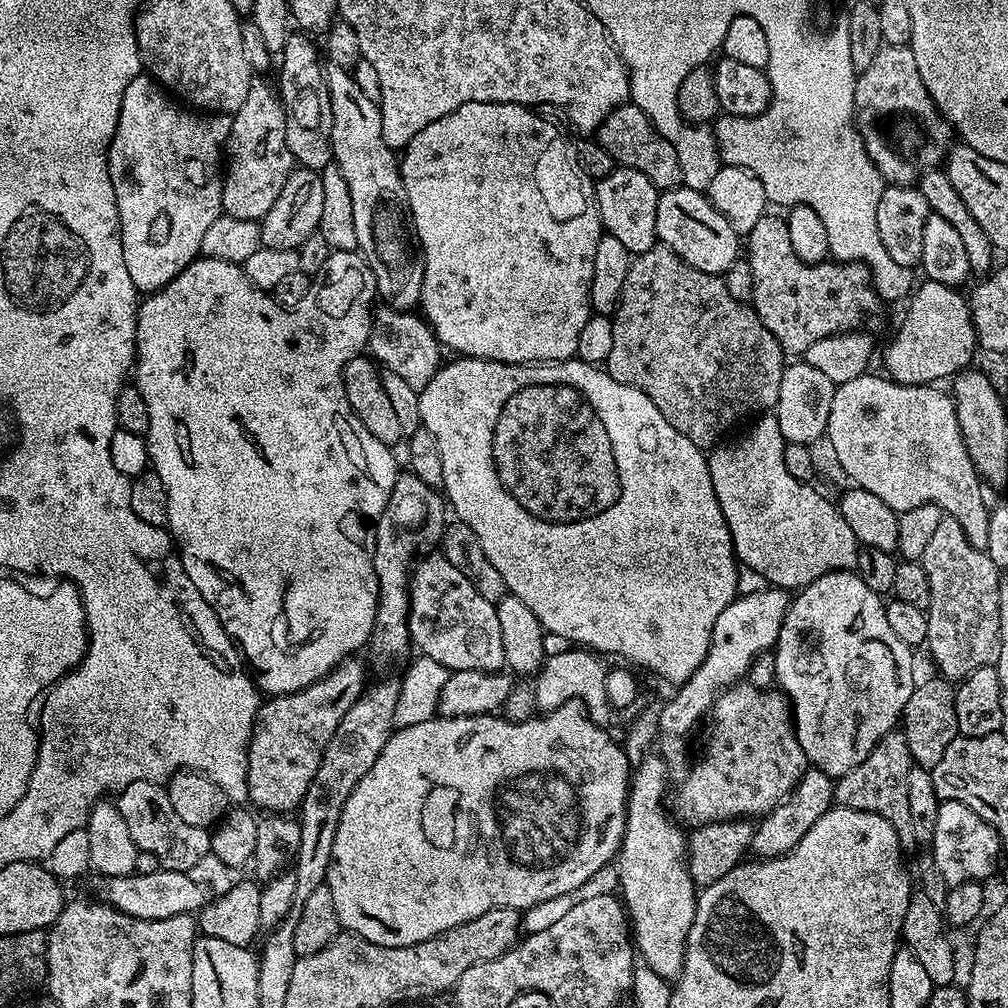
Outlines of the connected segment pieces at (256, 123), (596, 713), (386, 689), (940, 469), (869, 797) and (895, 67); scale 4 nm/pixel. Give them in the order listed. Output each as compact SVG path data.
M253 79L246 102L232 116L230 134L226 141L226 167L223 169L224 189L222 209L233 216L233 221L259 222L278 202L282 186L292 177L294 161L286 142L286 118L284 105L277 89L267 84L266 79Z
M568 646L565 652L556 652L545 659L543 667L540 668L539 675L535 677L534 689L536 694L536 706L541 713L553 712L555 708L560 708L563 704L568 704L571 700L583 702L588 710L588 717L594 723L603 725L604 715L610 712L610 705L604 699L604 683L608 677L609 669L604 668L604 664L597 653L583 646Z
M399 679L380 680L377 684L369 683L363 694L354 702L354 706L346 710L346 718L338 722L338 730L334 730L322 754L318 774L314 774L314 782L310 782L310 790L306 790L304 801L298 809L300 850L294 861L294 898L297 902L310 898L310 893L318 890L318 886L327 881L328 867L334 850L334 834L338 834L338 822L342 818L346 798L350 798L354 786L358 786L358 782L370 771L374 762L378 762L382 746L386 746L397 727L396 711L400 683Z
M865 374L858 378L850 378L850 382L836 385L836 393L834 394L834 402L830 406L830 422L826 433L826 440L832 443L832 452L836 455L836 460L840 463L840 468L849 476L851 483L857 488L865 488L870 490L870 494L878 494L878 498L882 498L882 502L886 502L886 506L890 506L897 514L904 511L906 502L923 502L925 504L939 504L947 515L952 516L958 522L958 526L962 526L962 530L966 530L966 538L975 548L987 549L988 539L990 538L990 504L984 501L984 492L980 489L982 485L981 477L976 475L976 467L970 458L964 439L960 433L958 426L958 418L956 417L956 402L952 399L947 391L944 392L943 387L927 384L897 384L895 380L887 375L872 376L873 374Z
M903 731L887 732L870 750L870 754L854 770L839 777L834 784L834 800L841 808L853 808L863 812L873 812L894 828L901 845L915 845L914 834L911 833L908 779L910 770L914 767L910 746L906 746Z
M884 44L874 54L874 62L859 73L856 81L856 126L864 140L864 148L870 154L874 166L880 176L892 186L912 186L919 181L920 175L931 168L939 168L945 163L948 149L954 144L954 129L948 119L936 109L926 86L922 82L922 74L918 74L918 65L914 62L911 47Z

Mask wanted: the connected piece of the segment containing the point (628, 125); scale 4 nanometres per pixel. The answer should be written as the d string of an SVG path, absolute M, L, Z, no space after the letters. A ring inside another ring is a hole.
M625 102L620 107L614 109L600 124L598 129L598 142L606 151L616 159L617 165L621 168L633 168L646 178L658 190L681 187L682 170L678 166L678 154L658 130L642 114L642 110L637 104Z

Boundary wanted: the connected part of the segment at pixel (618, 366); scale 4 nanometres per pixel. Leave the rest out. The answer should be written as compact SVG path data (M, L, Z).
M657 242L650 250L639 253L633 259L632 264L628 267L620 302L611 317L611 322L614 330L614 346L610 346L610 354L606 361L606 371L610 374L610 378L614 378L614 382L634 386L634 390L642 390L642 394L646 394L646 398L650 398L650 402L654 402L654 406L662 410L662 418L666 418L666 422L670 422L670 426L674 426L678 434L690 438L690 442L694 442L694 446L698 446L701 450L711 450L717 447L721 443L720 435L731 424L736 424L739 420L746 419L747 416L755 417L757 414L771 413L775 409L778 402L778 390L782 390L782 374L786 367L786 357L780 348L780 340L774 338L770 330L766 330L755 308L738 302L738 298L734 298L730 290L726 290L723 276L694 270L694 266L679 260L666 245Z

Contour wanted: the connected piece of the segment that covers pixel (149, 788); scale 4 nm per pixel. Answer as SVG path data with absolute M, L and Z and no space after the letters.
M139 780L128 785L118 796L118 807L134 846L141 852L149 852L159 860L160 868L169 868L175 872L191 873L204 859L209 859L212 838L207 828L189 826L178 818L174 806L170 806L167 787L159 783Z

